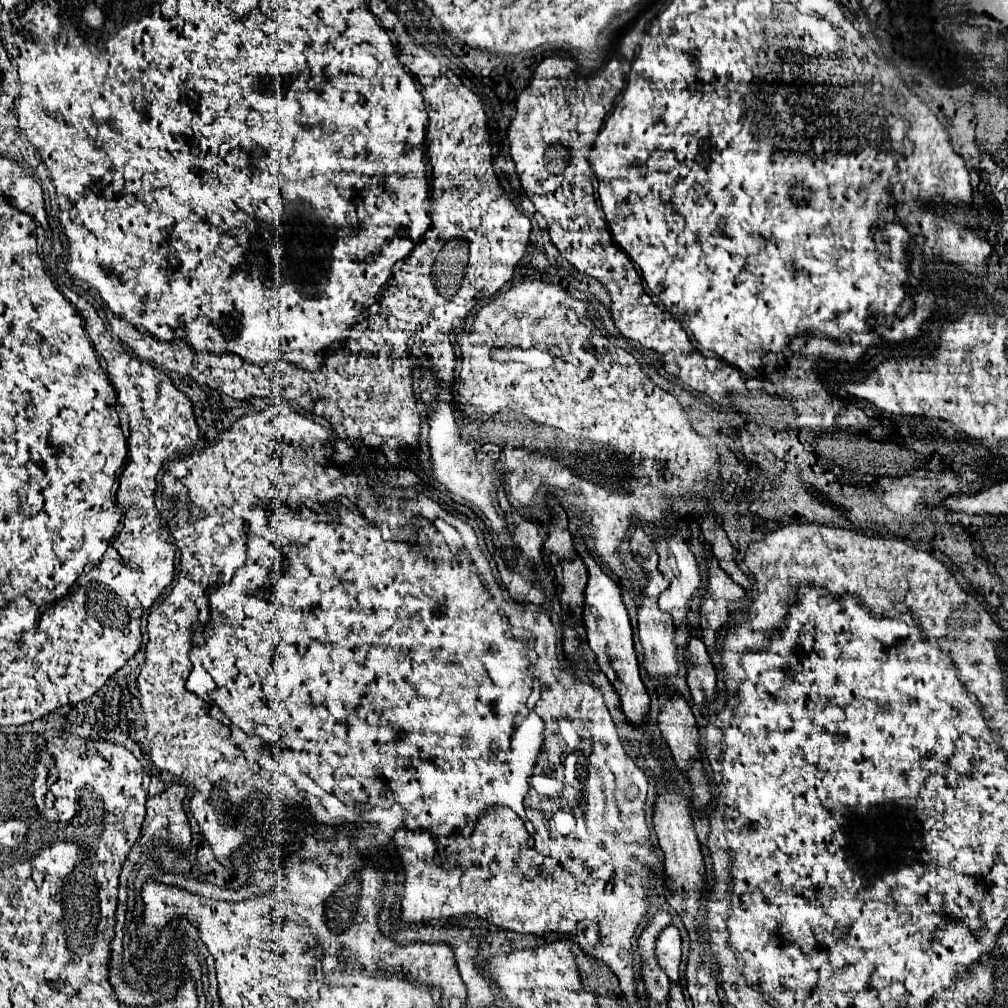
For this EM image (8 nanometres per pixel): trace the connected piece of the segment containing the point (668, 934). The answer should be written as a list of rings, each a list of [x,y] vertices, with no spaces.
[[[667,926],[657,936],[655,958],[659,966],[671,978],[671,984],[677,984],[679,982],[679,962],[681,962],[681,936],[675,926]]]

